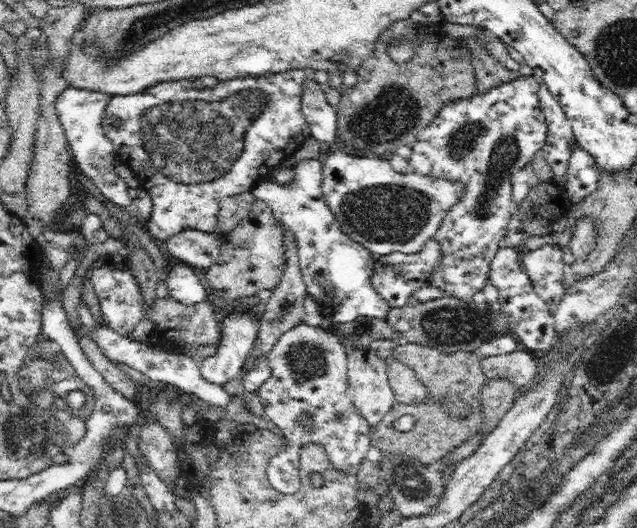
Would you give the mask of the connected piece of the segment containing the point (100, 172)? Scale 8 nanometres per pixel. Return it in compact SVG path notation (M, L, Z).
M68 86L56 98L56 113L63 126L76 170L84 176L88 176L92 180L92 184L114 205L130 207L132 199L128 195L128 185L114 172L112 161L116 158L115 148L105 135L102 126L102 119L110 98L110 94L99 90Z

